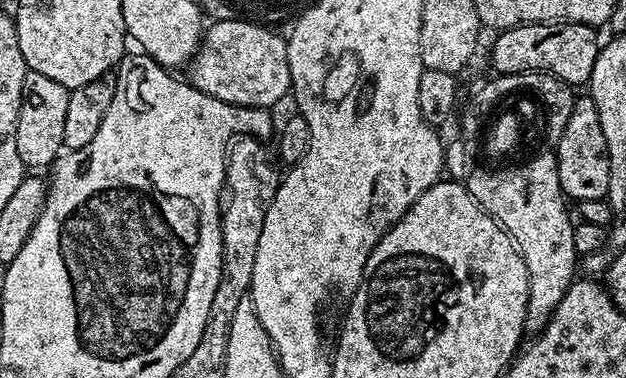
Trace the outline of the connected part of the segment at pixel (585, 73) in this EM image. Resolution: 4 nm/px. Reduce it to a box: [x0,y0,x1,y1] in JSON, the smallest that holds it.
[493,22,602,86]

